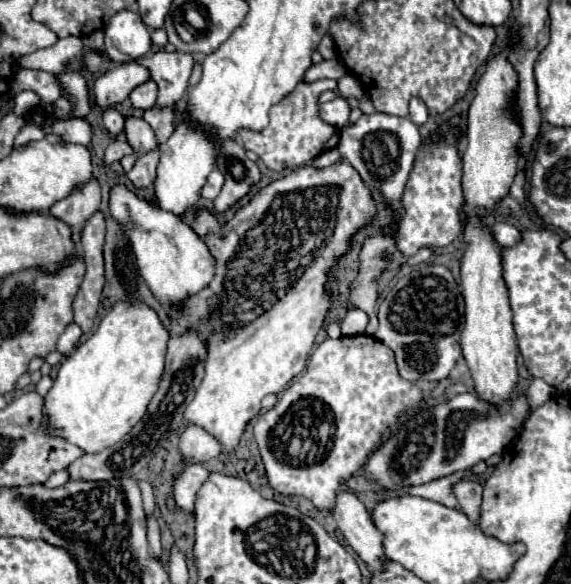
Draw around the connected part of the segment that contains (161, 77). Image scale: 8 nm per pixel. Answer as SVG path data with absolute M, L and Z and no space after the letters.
M157 52L143 56L137 62L143 62L151 70L153 82L159 86L157 106L173 106L183 98L189 86L191 68L195 58L183 52Z

